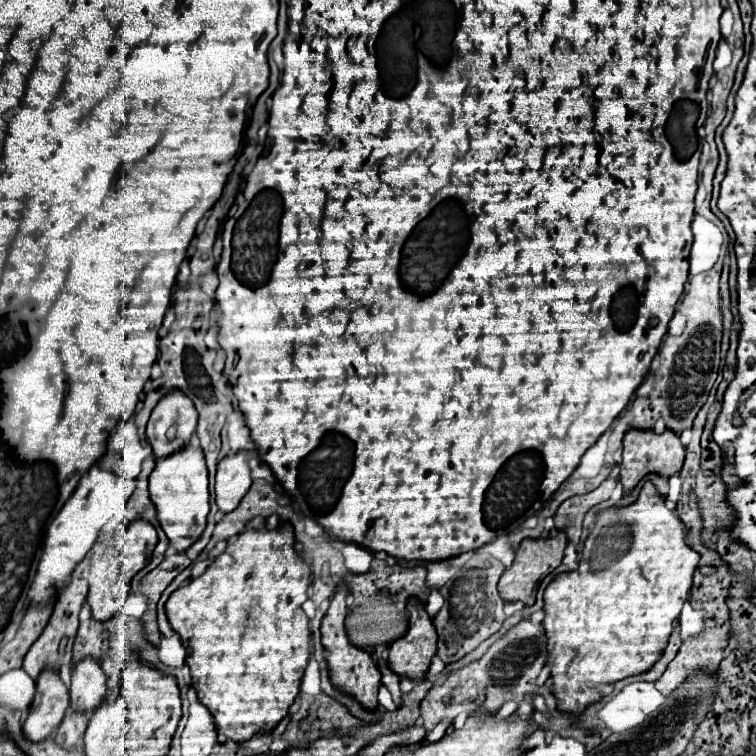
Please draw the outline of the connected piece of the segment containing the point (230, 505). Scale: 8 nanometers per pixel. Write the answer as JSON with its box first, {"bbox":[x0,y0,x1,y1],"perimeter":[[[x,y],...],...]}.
{"bbox":[216,450,252,512],"perimeter":[[[248,450],[230,452],[218,462],[216,472],[216,504],[222,512],[230,512],[238,506],[242,496],[252,484]]]}

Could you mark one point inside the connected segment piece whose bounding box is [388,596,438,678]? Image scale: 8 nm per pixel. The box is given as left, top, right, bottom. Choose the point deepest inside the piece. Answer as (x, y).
(410, 655)

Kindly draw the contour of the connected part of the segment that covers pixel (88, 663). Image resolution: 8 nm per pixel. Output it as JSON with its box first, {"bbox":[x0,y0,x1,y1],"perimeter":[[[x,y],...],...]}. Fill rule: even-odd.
{"bbox":[70,656,106,712],"perimeter":[[[92,656],[82,658],[72,668],[72,686],[70,686],[70,704],[74,710],[92,712],[100,706],[100,698],[106,694],[106,674],[100,668],[100,662]]]}

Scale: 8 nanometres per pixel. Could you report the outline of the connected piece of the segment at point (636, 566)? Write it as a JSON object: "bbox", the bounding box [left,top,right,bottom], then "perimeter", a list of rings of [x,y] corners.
{"bbox":[544,480,700,714],"perimeter":[[[650,480],[644,482],[638,500],[626,506],[626,516],[630,516],[626,522],[636,522],[636,534],[630,550],[620,560],[602,570],[592,570],[584,560],[576,570],[558,574],[544,592],[544,628],[548,636],[552,690],[558,698],[558,708],[566,712],[580,714],[590,702],[600,700],[600,684],[618,682],[648,670],[664,652],[674,620],[680,616],[682,604],[690,596],[692,576],[700,562],[700,554],[688,546],[688,528],[678,518],[676,510],[666,508],[664,496],[658,494]]]}

